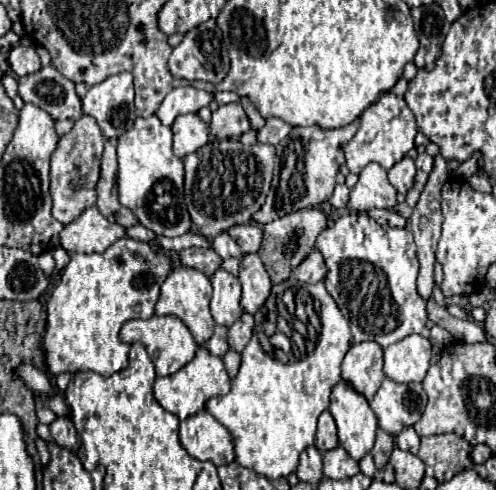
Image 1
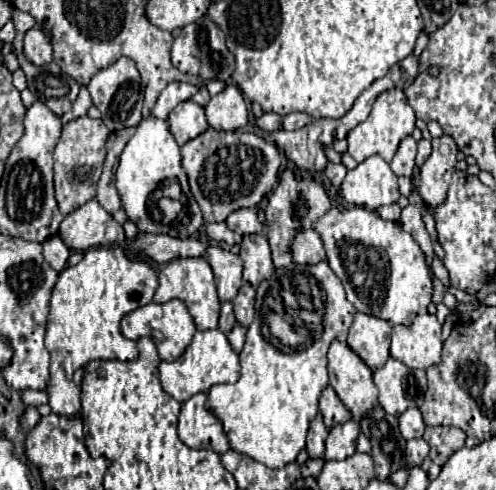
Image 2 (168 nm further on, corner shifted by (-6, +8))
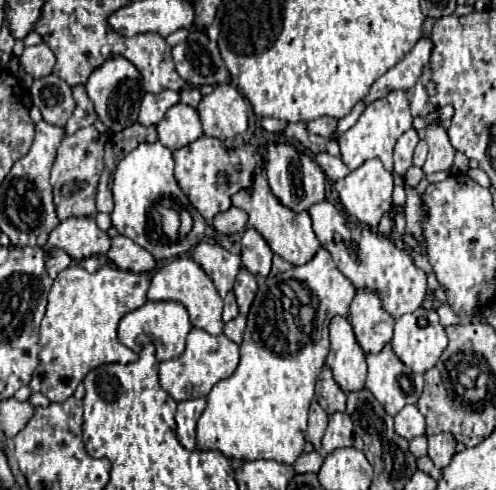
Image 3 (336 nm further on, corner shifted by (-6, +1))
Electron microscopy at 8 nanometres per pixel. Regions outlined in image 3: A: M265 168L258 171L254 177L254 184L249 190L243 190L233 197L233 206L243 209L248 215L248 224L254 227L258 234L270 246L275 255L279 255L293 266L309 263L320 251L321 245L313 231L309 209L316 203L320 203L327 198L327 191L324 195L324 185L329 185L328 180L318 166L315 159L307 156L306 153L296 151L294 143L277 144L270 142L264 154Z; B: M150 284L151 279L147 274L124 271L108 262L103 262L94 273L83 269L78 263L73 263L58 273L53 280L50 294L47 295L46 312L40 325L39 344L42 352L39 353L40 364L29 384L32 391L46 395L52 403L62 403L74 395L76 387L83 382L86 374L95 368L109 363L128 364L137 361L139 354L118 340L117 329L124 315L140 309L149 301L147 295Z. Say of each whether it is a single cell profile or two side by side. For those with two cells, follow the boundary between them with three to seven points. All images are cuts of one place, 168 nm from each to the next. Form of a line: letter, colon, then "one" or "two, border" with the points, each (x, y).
A: two, border (264, 170), (269, 189), (282, 205), (287, 206), (295, 213), (307, 212)
B: one

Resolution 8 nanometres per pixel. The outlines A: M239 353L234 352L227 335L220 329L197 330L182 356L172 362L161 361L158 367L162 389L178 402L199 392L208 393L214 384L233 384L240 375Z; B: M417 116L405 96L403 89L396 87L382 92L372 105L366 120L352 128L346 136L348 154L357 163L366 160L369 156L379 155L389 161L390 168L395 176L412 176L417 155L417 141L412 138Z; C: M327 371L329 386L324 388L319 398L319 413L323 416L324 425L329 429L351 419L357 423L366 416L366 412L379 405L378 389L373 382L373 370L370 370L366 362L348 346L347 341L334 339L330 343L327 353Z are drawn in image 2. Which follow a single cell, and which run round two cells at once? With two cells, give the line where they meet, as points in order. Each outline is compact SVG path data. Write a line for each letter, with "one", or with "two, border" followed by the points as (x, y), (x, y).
A: one
B: two, border (410, 135), (408, 134), (398, 144), (391, 157), (391, 161)
C: two, border (329, 386), (335, 391), (350, 412), (352, 418)

